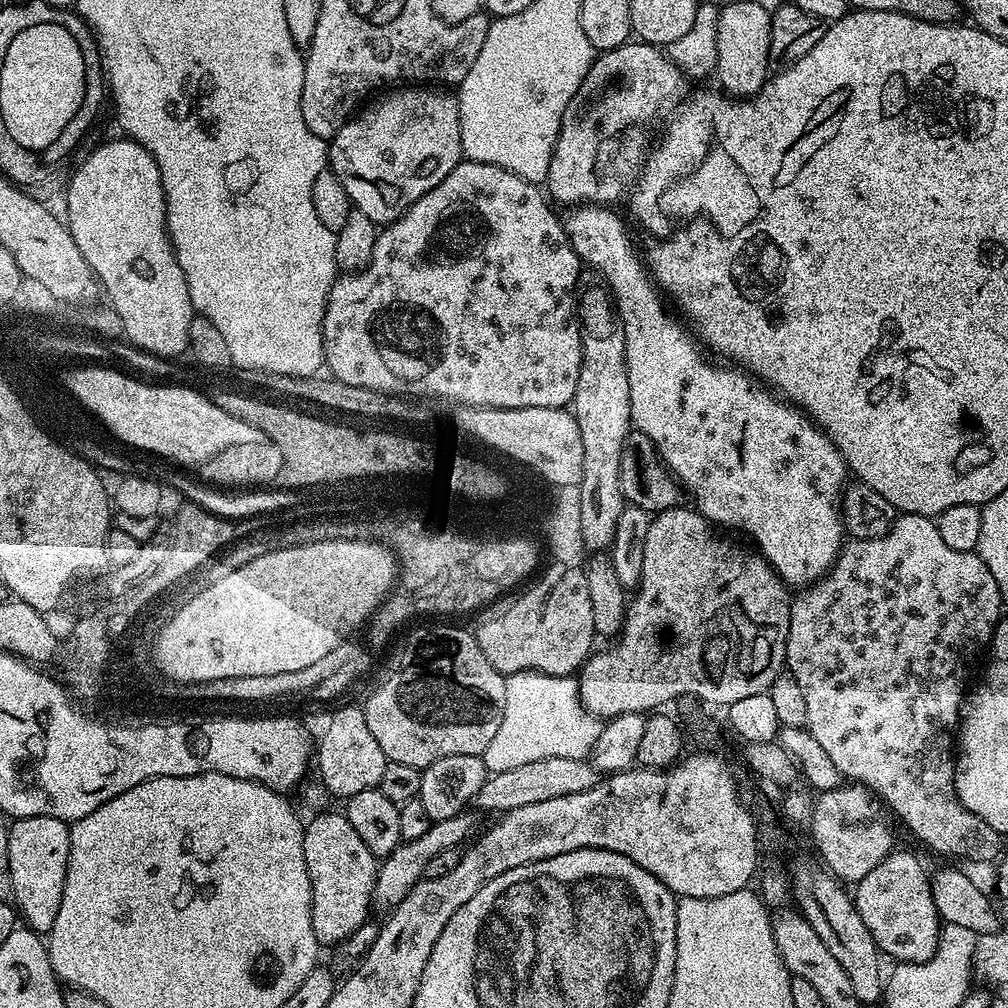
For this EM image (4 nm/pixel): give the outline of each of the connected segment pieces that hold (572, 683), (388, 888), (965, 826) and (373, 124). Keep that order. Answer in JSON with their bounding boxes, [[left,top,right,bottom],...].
[[484,672,602,773],[372,810,480,910],[786,512,1002,862],[328,86,462,226]]

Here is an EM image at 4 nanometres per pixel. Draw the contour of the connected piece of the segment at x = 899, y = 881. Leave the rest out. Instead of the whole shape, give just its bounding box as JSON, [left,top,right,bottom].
[854,850,942,964]

